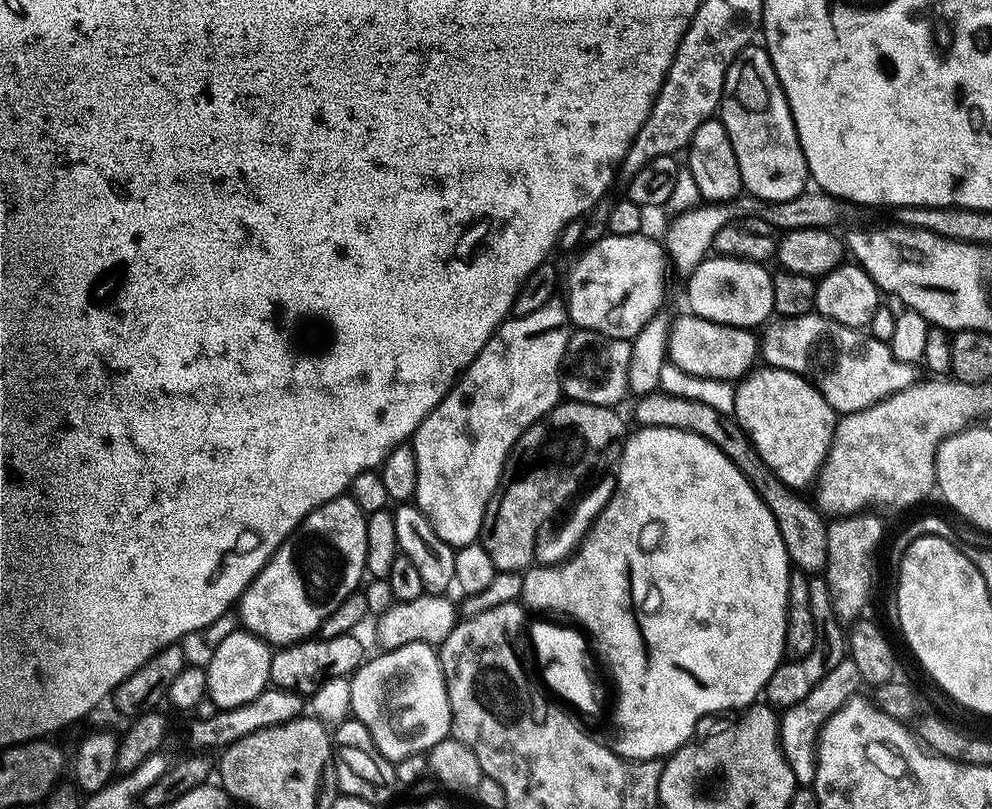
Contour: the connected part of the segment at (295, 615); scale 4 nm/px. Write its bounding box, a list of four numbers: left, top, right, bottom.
[238,494,368,646]

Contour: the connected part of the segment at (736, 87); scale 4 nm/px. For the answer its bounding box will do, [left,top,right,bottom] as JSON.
[718,46,810,202]

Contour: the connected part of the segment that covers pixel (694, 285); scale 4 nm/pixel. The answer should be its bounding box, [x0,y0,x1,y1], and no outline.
[686,255,774,329]

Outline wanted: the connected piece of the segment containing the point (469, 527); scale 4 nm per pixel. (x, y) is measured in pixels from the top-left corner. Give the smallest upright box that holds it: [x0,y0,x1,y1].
[410,298,573,549]

